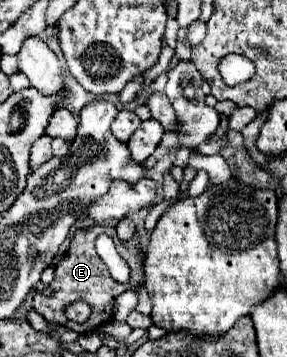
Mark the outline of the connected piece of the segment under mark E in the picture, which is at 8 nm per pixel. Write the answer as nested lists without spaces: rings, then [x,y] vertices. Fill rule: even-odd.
[[[96,224],[96,226],[90,226],[90,228],[84,228],[84,230],[78,230],[70,242],[70,248],[66,252],[64,258],[58,260],[56,264],[56,278],[50,282],[50,288],[52,288],[52,296],[46,296],[44,292],[34,292],[34,298],[32,298],[32,306],[46,318],[46,322],[50,324],[62,324],[62,326],[70,326],[72,330],[84,334],[84,332],[90,332],[94,330],[96,326],[100,324],[106,324],[110,322],[112,318],[112,306],[114,306],[114,300],[130,290],[130,288],[136,288],[144,282],[144,272],[142,272],[142,254],[138,250],[126,250],[124,244],[118,240],[116,236],[116,228],[112,224]],[[98,234],[108,234],[114,238],[114,244],[116,244],[116,250],[118,254],[128,262],[130,266],[130,280],[126,284],[120,284],[116,282],[110,272],[108,272],[108,266],[100,260],[100,256],[96,254],[96,248],[94,248],[94,240]],[[74,300],[84,300],[90,304],[92,308],[92,314],[90,318],[84,322],[84,324],[76,324],[76,322],[70,322],[66,316],[64,316],[64,306],[74,302]]]

